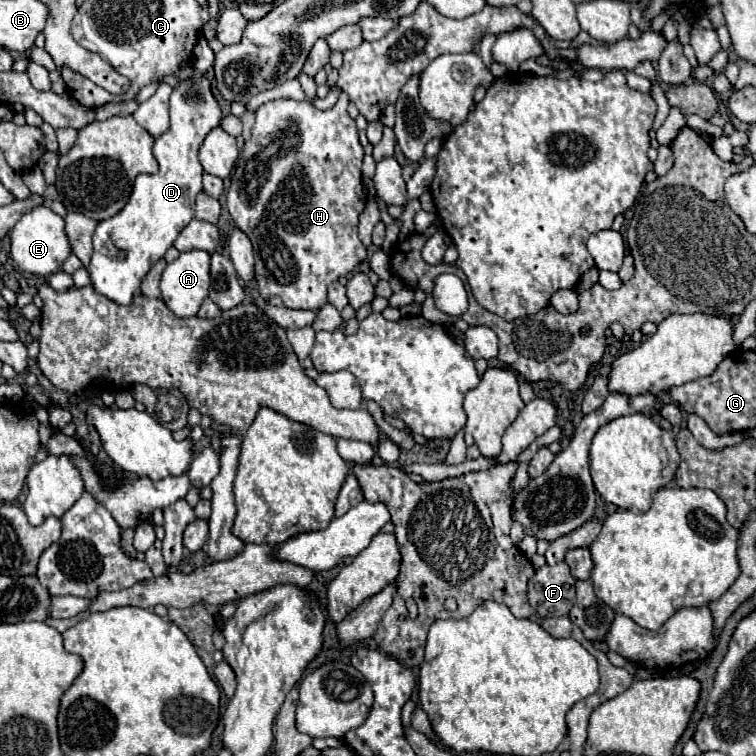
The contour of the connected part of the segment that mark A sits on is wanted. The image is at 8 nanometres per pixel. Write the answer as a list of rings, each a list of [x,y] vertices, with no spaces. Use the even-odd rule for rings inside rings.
[[[203,250],[183,252],[175,262],[167,264],[167,268],[165,268],[163,276],[161,276],[163,302],[179,318],[195,316],[199,312],[201,302],[209,294],[209,282],[211,282],[211,278],[209,278],[209,254],[203,252]]]

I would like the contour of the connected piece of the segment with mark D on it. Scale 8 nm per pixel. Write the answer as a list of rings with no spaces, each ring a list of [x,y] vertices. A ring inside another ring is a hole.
[[[193,76],[181,82],[171,94],[171,128],[155,140],[153,156],[159,162],[157,174],[141,174],[125,208],[99,222],[93,234],[93,256],[87,268],[97,294],[117,302],[131,304],[145,272],[165,256],[179,232],[193,220],[195,196],[203,190],[203,168],[197,154],[205,136],[219,126],[221,108],[211,94],[209,80]]]

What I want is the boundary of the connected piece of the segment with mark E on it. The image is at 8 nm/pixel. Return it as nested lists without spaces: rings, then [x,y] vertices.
[[[37,206],[35,210],[23,214],[21,220],[13,226],[9,238],[11,238],[11,258],[23,272],[31,272],[35,276],[55,274],[71,254],[71,244],[65,232],[65,220],[47,206]]]

